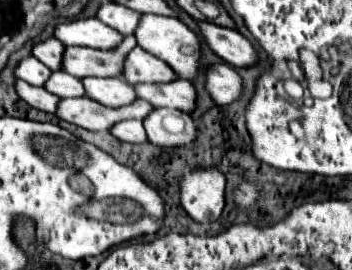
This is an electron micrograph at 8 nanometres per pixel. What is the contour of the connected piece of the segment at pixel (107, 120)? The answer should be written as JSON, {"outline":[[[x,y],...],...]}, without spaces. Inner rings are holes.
{"outline":[[[89,96],[63,98],[57,110],[57,118],[81,126],[85,130],[103,132],[103,130],[111,130],[113,124],[117,124],[119,120],[129,120],[129,118],[145,120],[151,108],[153,104],[149,104],[147,100],[135,100],[133,104],[123,108],[105,108],[99,102],[91,100]]]}

